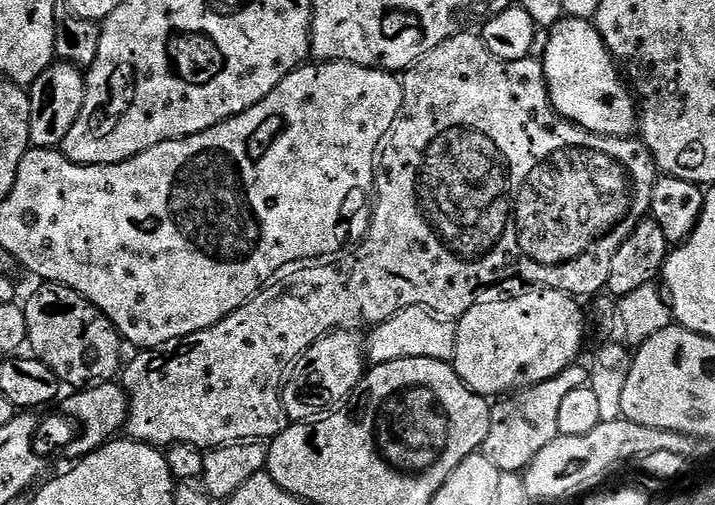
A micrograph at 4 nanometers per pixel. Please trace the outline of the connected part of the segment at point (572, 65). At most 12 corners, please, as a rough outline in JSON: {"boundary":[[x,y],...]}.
{"boundary":[[569,16],[542,59],[553,110],[631,137],[638,104],[592,20]]}

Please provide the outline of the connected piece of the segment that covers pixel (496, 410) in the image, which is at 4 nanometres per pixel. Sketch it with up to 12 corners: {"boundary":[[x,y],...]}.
{"boundary":[[590,372],[552,380],[491,405],[482,454],[501,474],[523,473],[560,435],[558,409]]}

